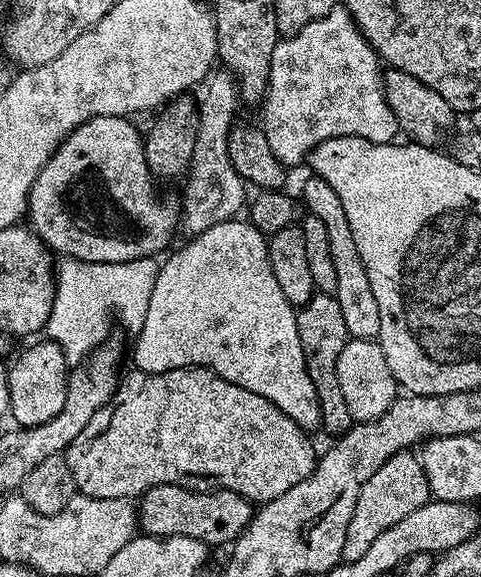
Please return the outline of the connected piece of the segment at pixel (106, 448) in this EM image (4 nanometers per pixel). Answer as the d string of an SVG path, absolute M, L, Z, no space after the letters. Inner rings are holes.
M176 368L165 372L138 372L133 370L130 372L131 374L126 380L124 377L118 383L113 397L97 411L95 418L91 418L91 422L87 422L87 426L83 426L79 438L75 438L75 442L71 442L63 453L65 461L71 466L71 474L75 474L75 482L80 495L91 498L123 498L128 500L140 497L142 492L148 488L154 488L157 484L184 481L186 479L184 476L230 476L233 480L242 480L243 483L258 488L261 491L260 499L267 501L279 498L279 495L291 490L305 477L309 477L316 468L319 454L317 449L315 450L309 438L310 433L306 429L299 427L292 417L281 410L279 406L275 406L275 402L267 402L267 398L263 398L259 394L251 394L251 390L243 390L243 386L235 386L235 382L227 382L227 378L215 374L210 368Z

